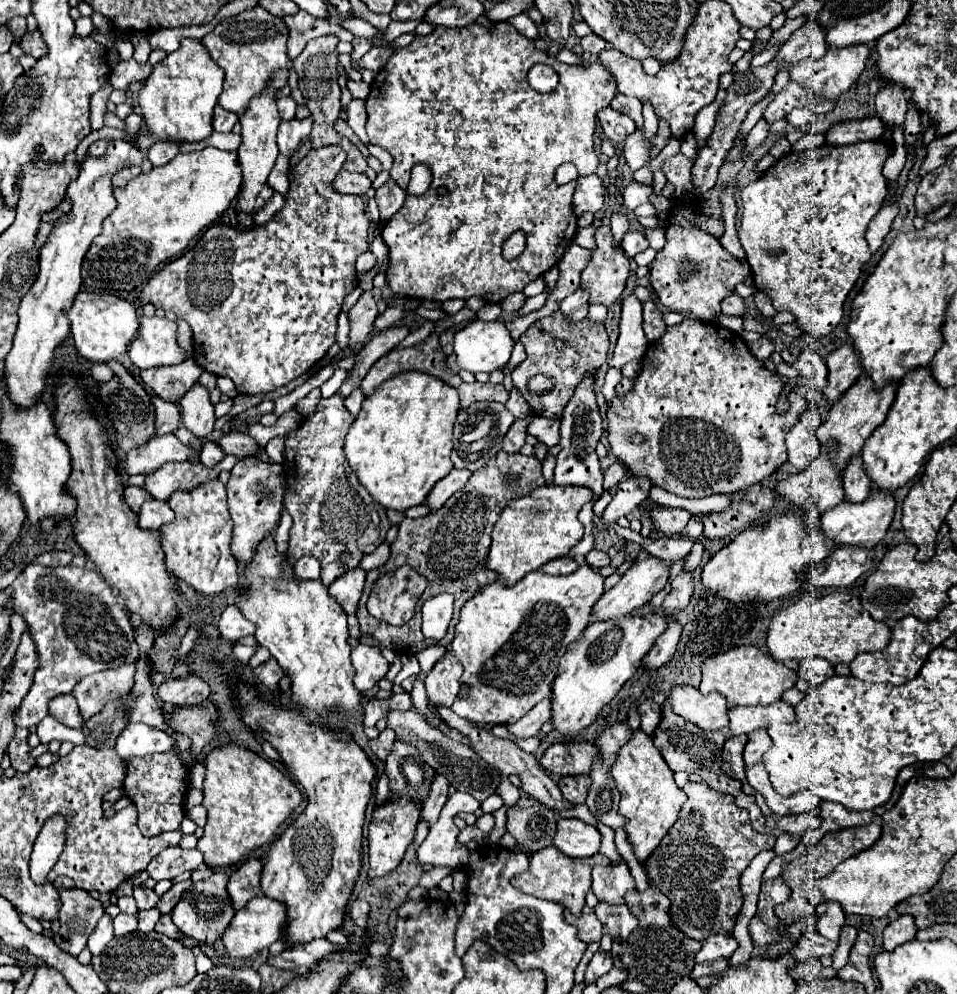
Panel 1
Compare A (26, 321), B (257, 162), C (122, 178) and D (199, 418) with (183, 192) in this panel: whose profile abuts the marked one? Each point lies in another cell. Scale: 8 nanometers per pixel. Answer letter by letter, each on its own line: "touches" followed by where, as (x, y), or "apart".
A: touches (97, 235)
B: touches (241, 170)
C: touches (128, 182)
D: apart

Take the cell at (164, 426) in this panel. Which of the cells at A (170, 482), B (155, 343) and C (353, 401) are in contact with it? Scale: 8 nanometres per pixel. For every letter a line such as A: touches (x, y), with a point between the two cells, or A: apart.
A: apart
B: apart
C: apart

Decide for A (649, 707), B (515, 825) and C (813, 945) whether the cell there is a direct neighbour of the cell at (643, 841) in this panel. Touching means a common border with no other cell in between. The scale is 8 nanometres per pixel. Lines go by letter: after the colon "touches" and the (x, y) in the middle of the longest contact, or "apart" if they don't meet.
A: touches (645, 732)
B: apart
C: apart

